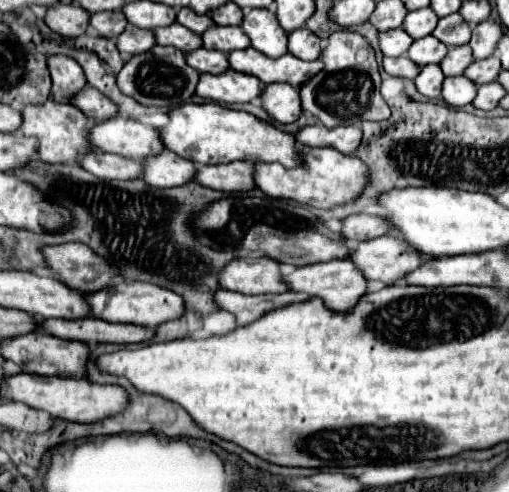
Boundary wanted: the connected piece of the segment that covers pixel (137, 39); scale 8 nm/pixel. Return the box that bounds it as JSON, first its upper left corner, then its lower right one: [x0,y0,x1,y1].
[117,24,155,56]

